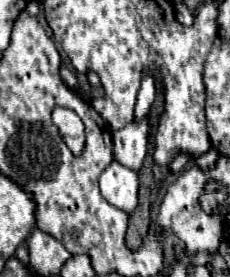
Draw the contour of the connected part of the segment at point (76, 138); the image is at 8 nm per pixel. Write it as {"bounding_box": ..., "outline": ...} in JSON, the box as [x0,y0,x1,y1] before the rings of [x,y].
{"bounding_box":[52,108,86,156],"outline":[[[56,108],[56,110],[52,110],[52,122],[58,128],[66,146],[72,150],[72,154],[80,156],[84,150],[86,134],[84,134],[84,124],[78,118],[78,114],[68,108]]]}

